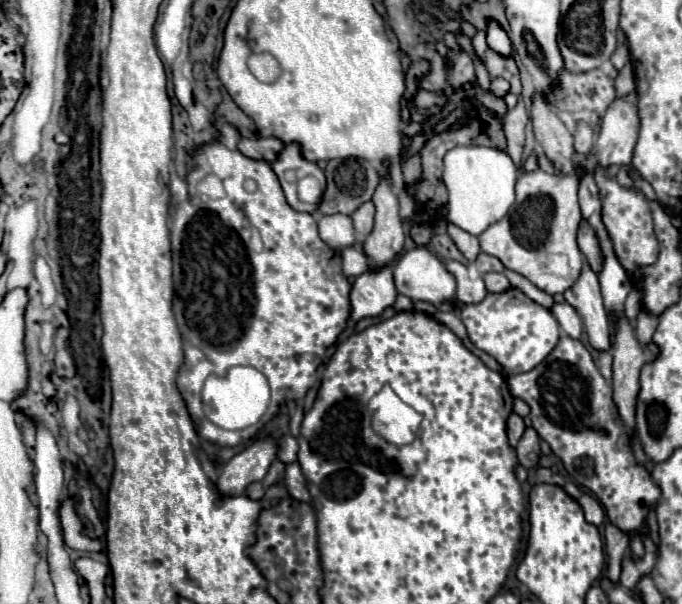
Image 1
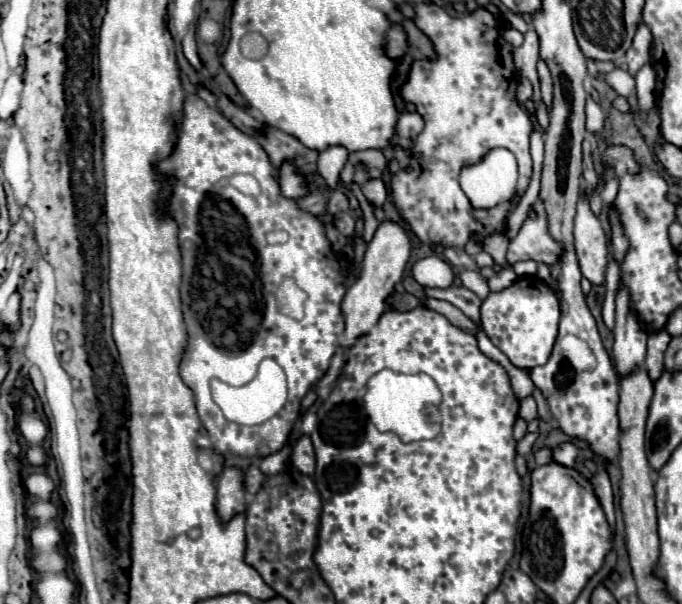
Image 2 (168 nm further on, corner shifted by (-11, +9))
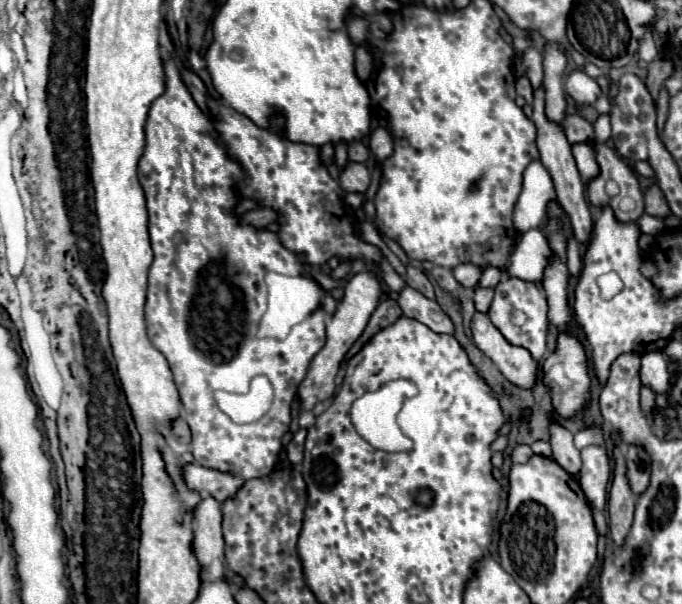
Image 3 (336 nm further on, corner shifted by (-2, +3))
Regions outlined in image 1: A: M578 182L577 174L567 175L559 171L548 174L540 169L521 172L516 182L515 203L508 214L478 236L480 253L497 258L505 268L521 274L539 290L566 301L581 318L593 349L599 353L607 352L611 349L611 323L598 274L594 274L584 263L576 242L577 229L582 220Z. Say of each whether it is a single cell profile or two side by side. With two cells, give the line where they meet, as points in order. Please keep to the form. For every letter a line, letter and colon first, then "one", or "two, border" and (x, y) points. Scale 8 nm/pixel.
A: two, border (584, 263), (579, 277), (560, 297)

